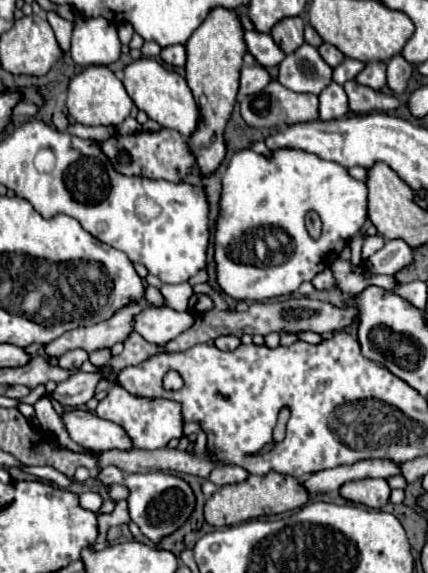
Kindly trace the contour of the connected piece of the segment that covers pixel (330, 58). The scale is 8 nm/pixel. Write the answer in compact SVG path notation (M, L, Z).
M323 43L321 47L319 47L319 55L325 59L325 63L329 63L331 67L337 67L339 63L343 63L343 59L345 59L345 55L337 49L337 47L333 47L333 45L329 45L329 43Z

